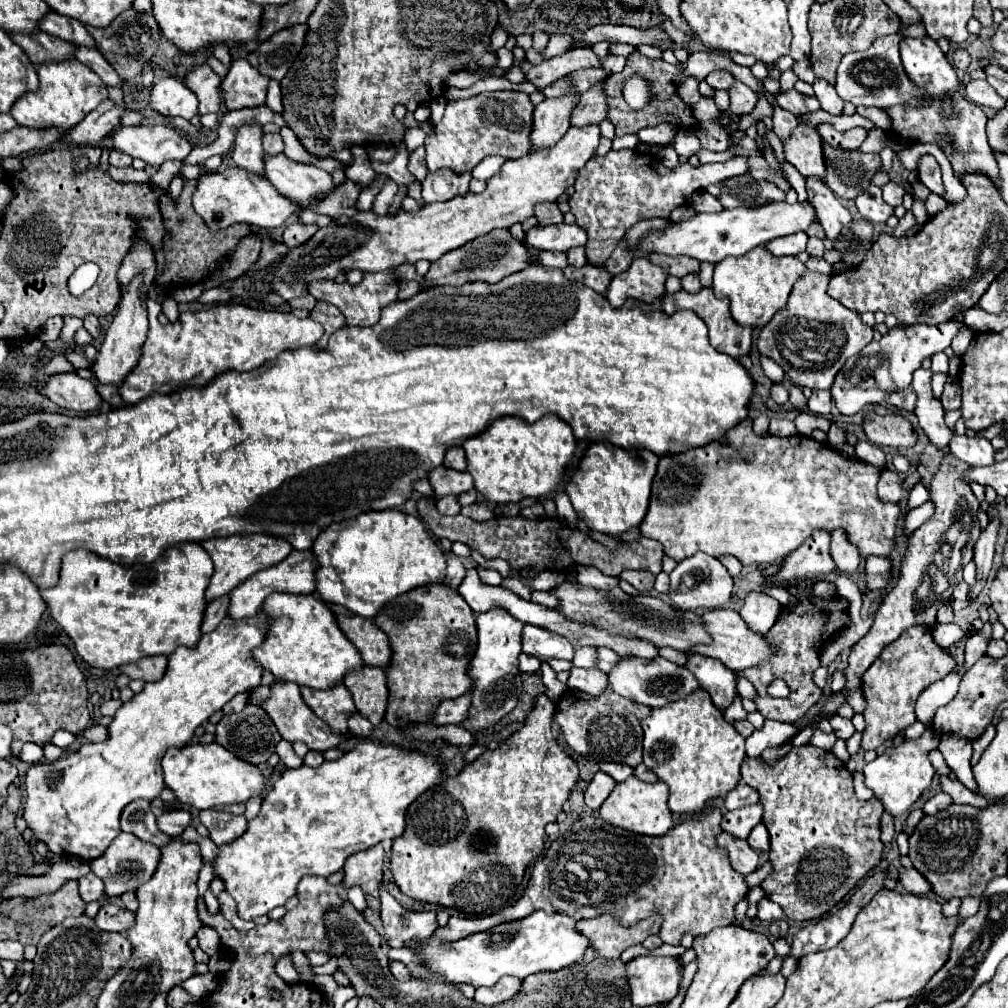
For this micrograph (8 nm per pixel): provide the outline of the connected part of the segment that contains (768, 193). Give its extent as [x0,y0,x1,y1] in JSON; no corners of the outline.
[720,174,784,208]

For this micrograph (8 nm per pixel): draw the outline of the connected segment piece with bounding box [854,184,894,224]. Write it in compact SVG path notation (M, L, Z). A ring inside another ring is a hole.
M870 184L854 202L860 216L872 224L886 222L894 214L894 208L882 200L882 192L874 184Z

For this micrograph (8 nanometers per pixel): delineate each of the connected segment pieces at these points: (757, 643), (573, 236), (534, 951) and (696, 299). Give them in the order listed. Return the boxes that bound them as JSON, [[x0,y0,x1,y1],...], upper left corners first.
[[690,610,776,672],[526,224,586,252],[408,910,590,986],[662,288,752,358]]

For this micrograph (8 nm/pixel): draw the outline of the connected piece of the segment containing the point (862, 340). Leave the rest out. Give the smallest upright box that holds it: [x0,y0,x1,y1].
[758,272,874,390]

